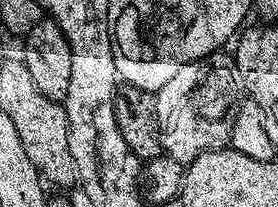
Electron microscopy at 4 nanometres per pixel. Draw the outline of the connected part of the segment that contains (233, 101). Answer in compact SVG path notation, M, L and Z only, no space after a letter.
M218 51L179 67L176 75L156 90L161 148L168 157L188 166L199 155L229 145L237 106L243 100L240 79L236 56L229 54L228 57L225 51Z

